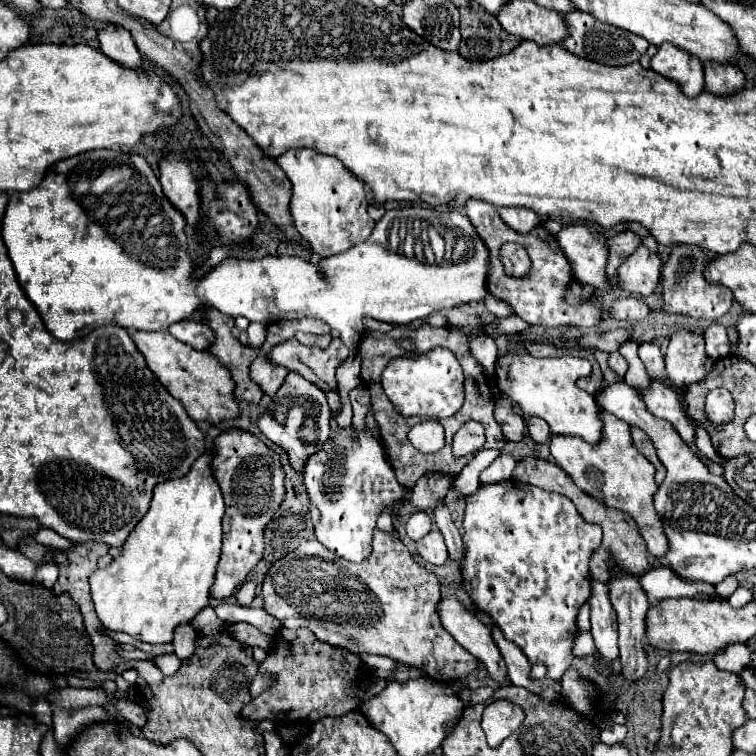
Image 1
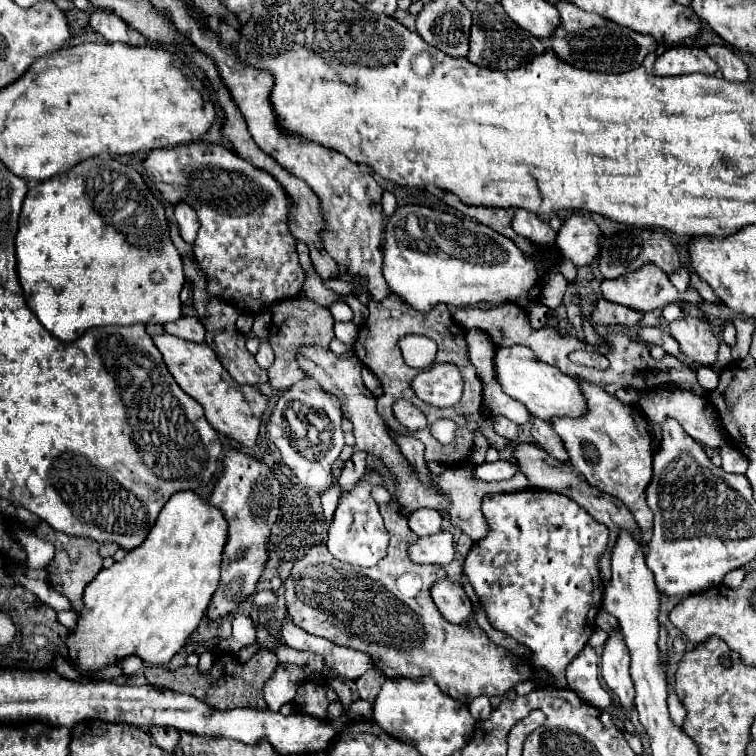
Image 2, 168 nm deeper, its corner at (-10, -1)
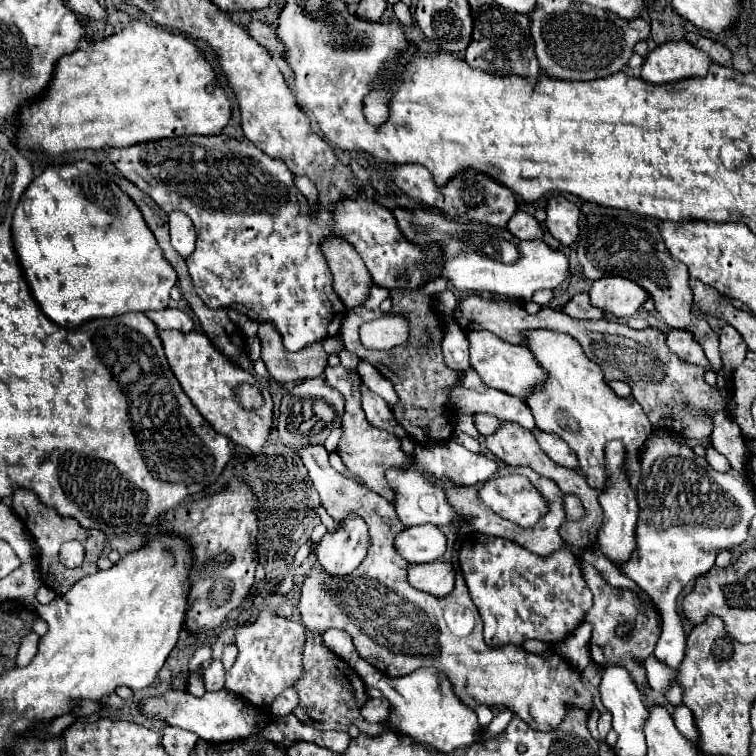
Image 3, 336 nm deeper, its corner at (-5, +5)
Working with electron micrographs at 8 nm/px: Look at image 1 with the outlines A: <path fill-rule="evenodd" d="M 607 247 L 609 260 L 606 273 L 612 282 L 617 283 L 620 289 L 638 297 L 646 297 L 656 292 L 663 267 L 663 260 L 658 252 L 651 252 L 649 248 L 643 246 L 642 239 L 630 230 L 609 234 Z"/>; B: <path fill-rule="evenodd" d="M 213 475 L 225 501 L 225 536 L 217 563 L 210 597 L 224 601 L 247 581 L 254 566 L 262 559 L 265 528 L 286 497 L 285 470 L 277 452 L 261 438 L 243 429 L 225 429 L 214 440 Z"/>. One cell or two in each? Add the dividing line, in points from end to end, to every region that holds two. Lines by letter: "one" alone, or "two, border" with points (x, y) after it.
A: two, border (641, 245), (618, 267), (617, 282)
B: one

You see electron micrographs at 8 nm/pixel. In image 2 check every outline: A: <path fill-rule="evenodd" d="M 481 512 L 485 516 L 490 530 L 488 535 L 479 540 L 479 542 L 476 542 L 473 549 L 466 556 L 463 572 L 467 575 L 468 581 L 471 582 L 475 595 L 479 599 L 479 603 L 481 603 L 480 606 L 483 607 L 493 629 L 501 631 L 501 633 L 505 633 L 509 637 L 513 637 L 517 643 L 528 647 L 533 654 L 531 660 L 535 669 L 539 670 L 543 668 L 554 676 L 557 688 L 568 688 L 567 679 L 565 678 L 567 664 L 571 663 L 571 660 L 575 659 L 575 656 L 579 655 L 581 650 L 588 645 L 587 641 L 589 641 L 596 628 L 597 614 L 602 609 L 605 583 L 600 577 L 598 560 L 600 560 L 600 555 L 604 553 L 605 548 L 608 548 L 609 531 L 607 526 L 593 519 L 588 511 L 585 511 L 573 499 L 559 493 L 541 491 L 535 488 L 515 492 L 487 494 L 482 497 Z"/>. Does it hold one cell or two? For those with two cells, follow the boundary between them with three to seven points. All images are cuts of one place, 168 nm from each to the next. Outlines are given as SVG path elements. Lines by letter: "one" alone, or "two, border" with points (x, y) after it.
A: one

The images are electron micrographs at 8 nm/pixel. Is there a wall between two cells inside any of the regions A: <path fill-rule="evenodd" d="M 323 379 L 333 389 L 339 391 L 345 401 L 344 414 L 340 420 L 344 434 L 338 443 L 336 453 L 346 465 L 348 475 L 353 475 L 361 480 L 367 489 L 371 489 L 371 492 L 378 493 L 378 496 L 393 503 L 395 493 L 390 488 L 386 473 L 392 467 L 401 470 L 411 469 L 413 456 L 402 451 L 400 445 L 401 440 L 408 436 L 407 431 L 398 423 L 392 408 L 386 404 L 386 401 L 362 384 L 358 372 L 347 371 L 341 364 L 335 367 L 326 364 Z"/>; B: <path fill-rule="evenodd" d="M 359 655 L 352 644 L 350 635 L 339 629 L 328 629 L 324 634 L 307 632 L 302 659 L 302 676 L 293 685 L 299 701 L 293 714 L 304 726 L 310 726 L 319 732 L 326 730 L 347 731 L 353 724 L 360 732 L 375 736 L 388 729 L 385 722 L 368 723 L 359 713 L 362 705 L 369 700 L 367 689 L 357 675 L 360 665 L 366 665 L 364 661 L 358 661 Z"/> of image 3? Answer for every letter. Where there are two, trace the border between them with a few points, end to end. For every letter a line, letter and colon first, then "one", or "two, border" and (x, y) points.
A: two, border (363, 384), (359, 387), (361, 409), (365, 418), (376, 428), (391, 432), (400, 440)
B: two, border (322, 636), (322, 642), (338, 657), (342, 658), (356, 673)

